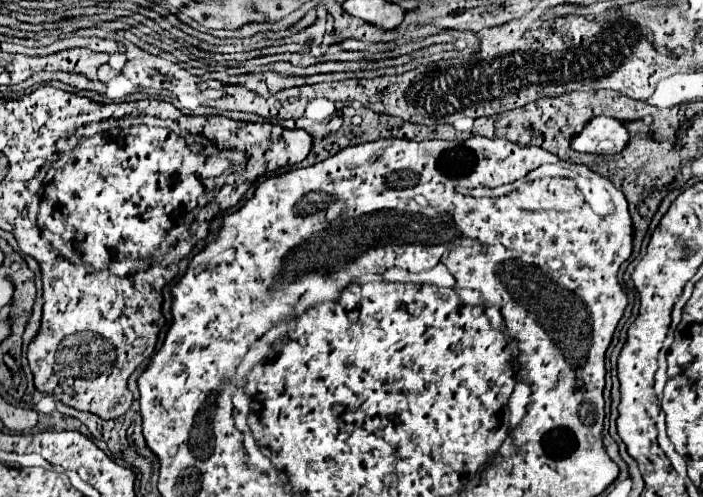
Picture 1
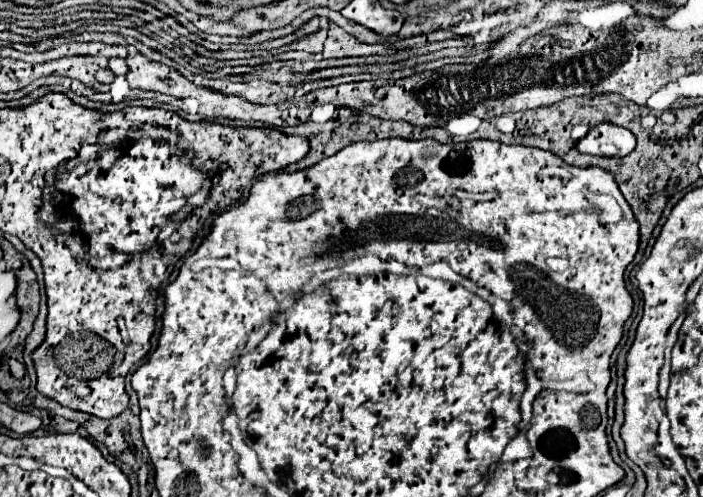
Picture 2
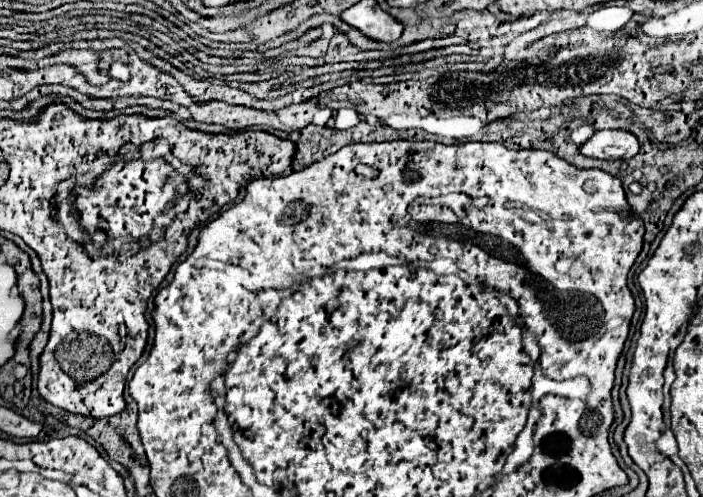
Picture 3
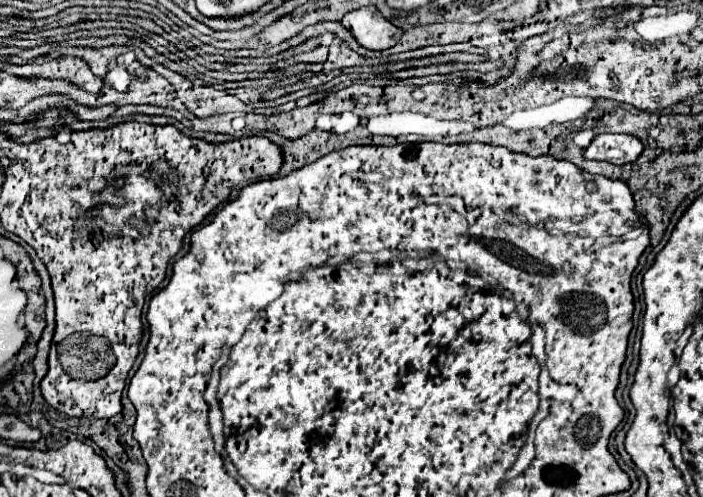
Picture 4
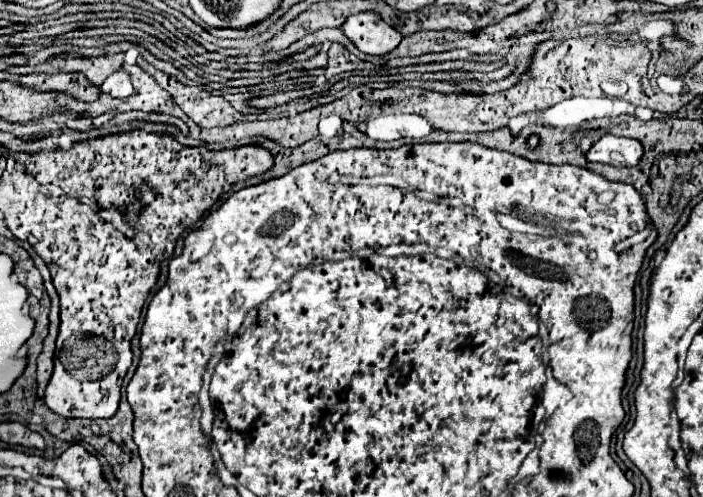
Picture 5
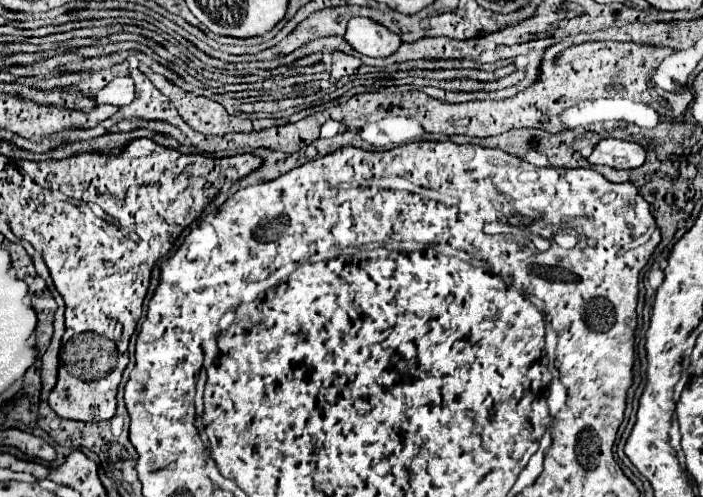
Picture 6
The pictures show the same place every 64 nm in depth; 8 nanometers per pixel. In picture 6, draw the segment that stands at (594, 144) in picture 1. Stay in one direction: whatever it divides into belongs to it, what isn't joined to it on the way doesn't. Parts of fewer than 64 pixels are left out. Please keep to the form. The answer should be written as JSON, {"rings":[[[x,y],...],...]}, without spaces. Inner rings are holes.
{"rings":[[[604,138],[594,148],[588,162],[592,166],[612,166],[612,168],[640,168],[646,160],[646,150],[636,142]]]}

